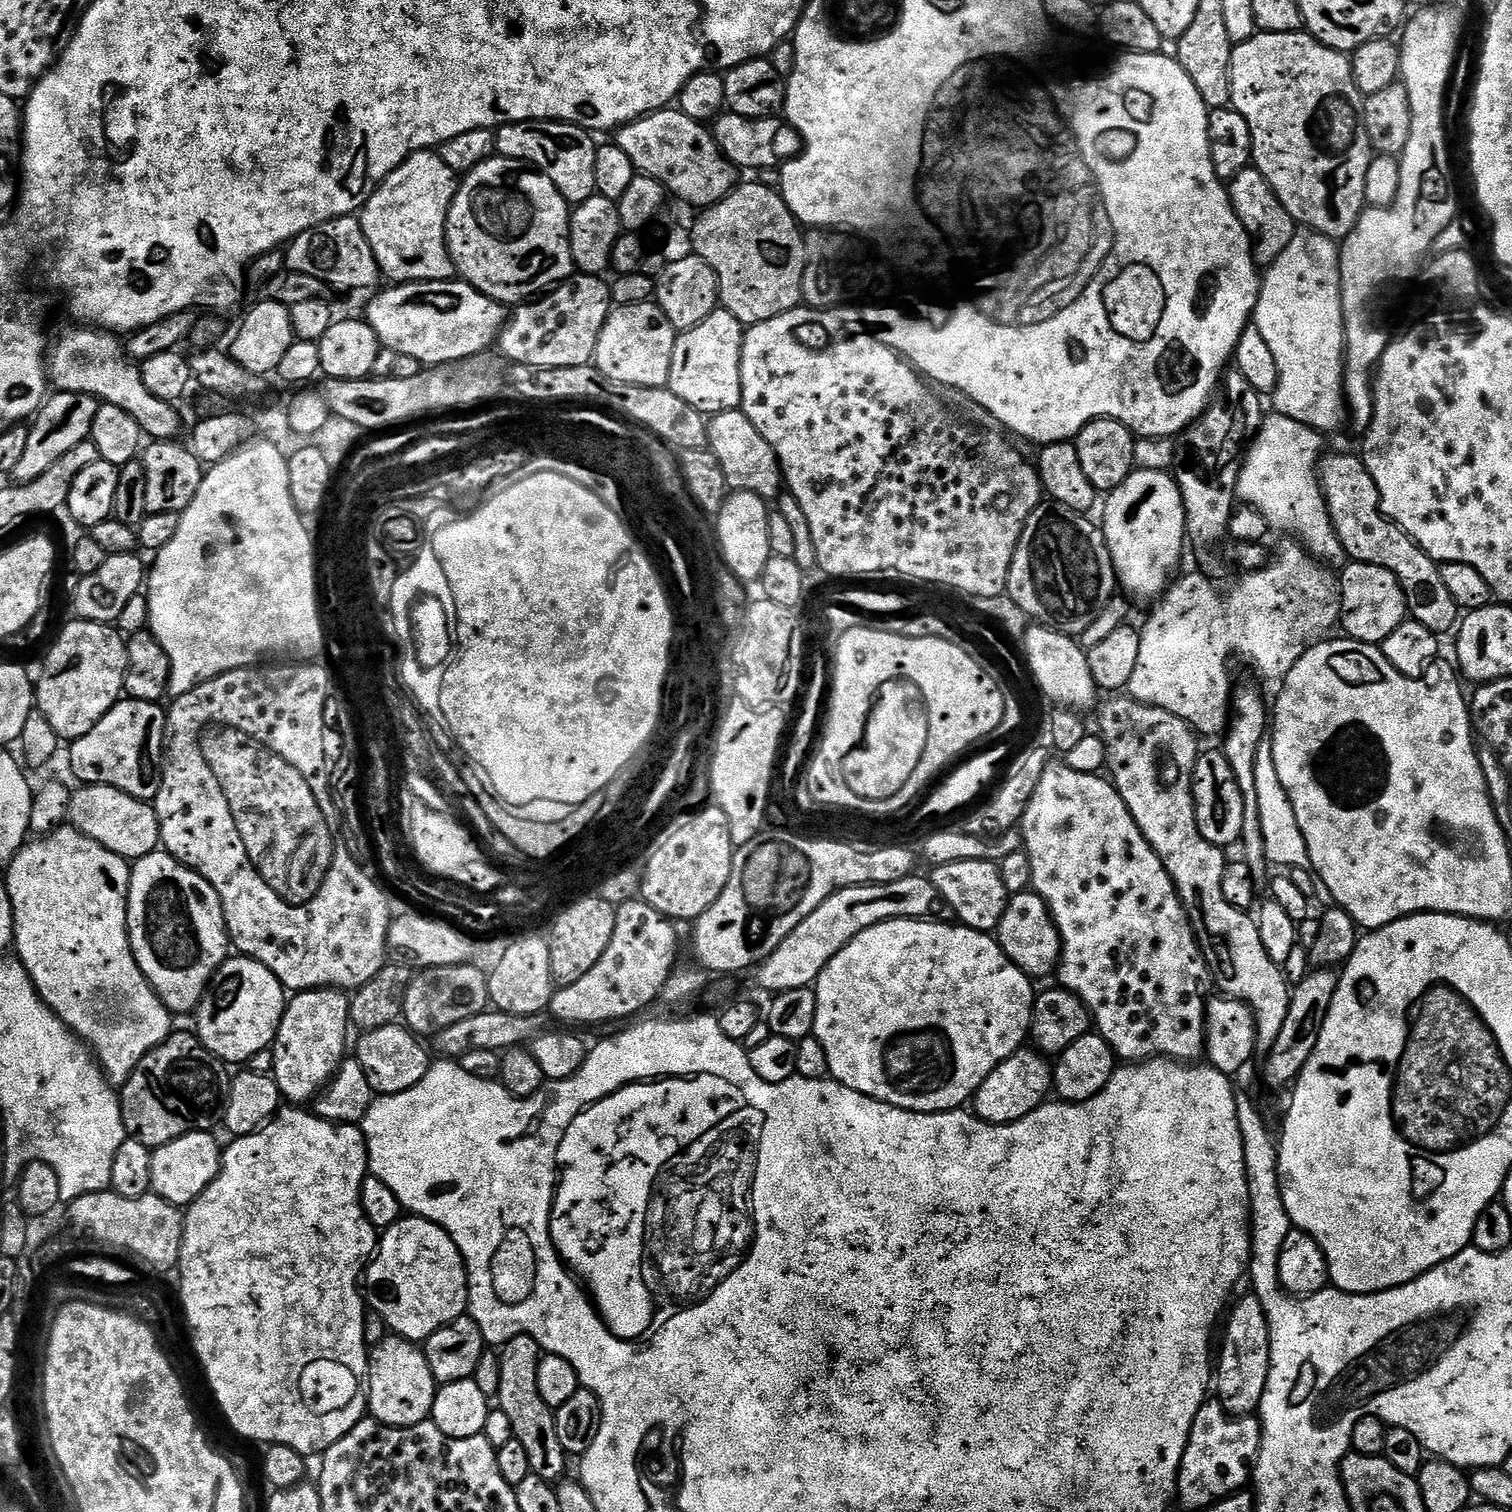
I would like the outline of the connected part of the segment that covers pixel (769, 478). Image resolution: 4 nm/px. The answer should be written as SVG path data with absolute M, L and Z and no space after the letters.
M743 410L719 412L708 420L707 449L714 454L714 458L718 458L718 466L722 466L724 483L729 489L758 494L769 502L775 501L781 495L782 477L778 458L770 442L766 442L766 438L762 438L762 434L754 430L754 422L746 418Z

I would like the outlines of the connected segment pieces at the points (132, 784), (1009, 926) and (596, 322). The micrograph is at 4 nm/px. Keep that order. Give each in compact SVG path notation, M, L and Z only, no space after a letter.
M121 699L82 738L71 741L68 764L81 785L114 786L139 800L155 801L160 789L160 770L164 754L165 709L151 700Z
M1018 892L1009 899L994 935L1000 941L1000 949L1006 958L1010 958L1010 962L1014 962L1014 966L1018 966L1018 970L1026 975L1039 978L1057 971L1060 963L1060 935L1048 915L1047 904L1035 892Z
M576 274L547 294L513 307L498 335L505 361L543 368L592 364L598 334L610 311L610 288L600 280L596 274Z

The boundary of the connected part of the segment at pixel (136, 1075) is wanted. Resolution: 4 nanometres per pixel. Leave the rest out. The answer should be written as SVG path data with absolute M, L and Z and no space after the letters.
M173 1031L168 1039L150 1050L150 1054L138 1062L118 1092L125 1133L131 1139L142 1142L142 1146L153 1150L191 1132L212 1132L215 1124L219 1125L224 1119L224 1104L228 1101L230 1083L229 1077L224 1077L225 1065L216 1059L213 1052L207 1052L191 1031L188 1032Z

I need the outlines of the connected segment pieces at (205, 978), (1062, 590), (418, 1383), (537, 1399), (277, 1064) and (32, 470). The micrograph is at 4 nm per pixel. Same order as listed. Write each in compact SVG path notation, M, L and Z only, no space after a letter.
M163 850L146 854L141 860L135 861L131 869L132 877L128 887L128 937L134 958L169 1012L195 1013L212 976L230 956L228 927L224 925L222 902L214 886L210 886L206 878L199 876L193 868L180 864Z
M1041 503L1024 524L1010 562L1006 589L1029 621L1073 638L1079 638L1082 630L1094 622L1101 603L1100 564L1109 563L1108 549L1098 539L1097 525L1095 528L1088 519L1061 504Z
M395 1334L385 1335L382 1343L368 1353L366 1408L371 1419L390 1428L425 1423L431 1417L438 1385L423 1351L413 1341Z
M529 1336L510 1338L499 1349L500 1357L500 1391L498 1393L498 1406L510 1418L512 1435L522 1442L526 1450L526 1458L530 1458L530 1470L533 1476L549 1482L556 1482L565 1475L564 1467L570 1463L569 1457L562 1450L558 1442L558 1432L554 1430L556 1417L553 1409L542 1402L542 1394L538 1394L538 1362L542 1350L538 1342Z
M311 988L309 992L297 992L287 1001L284 1017L276 1031L276 1041L271 1046L271 1077L275 1080L281 1097L296 1106L304 1106L315 1101L324 1091L329 1080L340 1070L346 1059L344 1047L348 1044L350 1021L348 1019L349 997L334 988Z
M53 391L40 405L39 412L31 421L26 438L26 450L23 451L18 466L14 466L10 474L11 479L18 484L34 482L34 478L46 474L46 470L50 470L50 466L54 466L54 462L58 462L62 454L67 454L74 450L74 446L89 439L94 426L94 414L98 414L100 406L101 401L90 394Z

